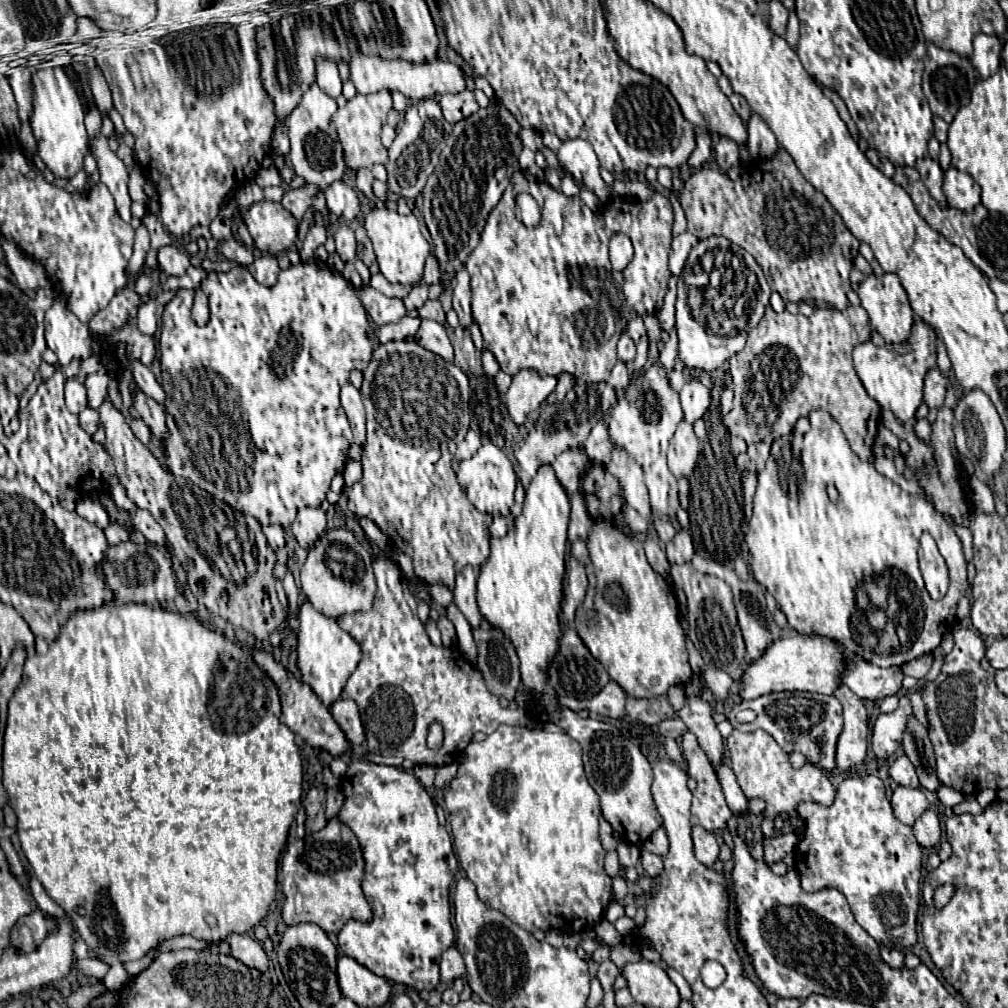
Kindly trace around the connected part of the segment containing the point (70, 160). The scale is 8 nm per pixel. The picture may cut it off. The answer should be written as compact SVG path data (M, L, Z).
M61 67L51 71L35 71L31 77L33 87L33 111L31 111L31 131L37 139L37 151L47 169L59 179L71 179L83 169L83 159L87 155L87 131L83 125L83 111L79 97Z

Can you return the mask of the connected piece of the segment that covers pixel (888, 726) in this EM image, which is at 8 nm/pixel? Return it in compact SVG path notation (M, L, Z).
M903 695L901 701L899 701L899 707L893 713L887 713L887 715L881 713L875 719L873 737L871 737L871 749L879 759L893 757L893 753L901 745L901 739L903 739L905 725L907 725L909 717L913 717L911 701L909 701L907 695Z

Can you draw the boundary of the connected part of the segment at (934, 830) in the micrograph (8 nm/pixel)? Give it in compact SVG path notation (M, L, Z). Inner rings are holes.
M931 809L925 811L917 819L917 823L913 825L913 833L915 833L915 837L917 837L921 847L935 849L939 845L939 839L941 839L941 827L939 827L937 815Z

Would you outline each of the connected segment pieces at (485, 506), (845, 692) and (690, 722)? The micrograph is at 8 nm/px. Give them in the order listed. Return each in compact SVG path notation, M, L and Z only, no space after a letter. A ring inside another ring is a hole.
M485 443L471 459L461 461L459 473L457 473L459 485L465 491L467 499L481 511L481 513L489 513L489 515L509 515L511 507L515 503L513 493L515 493L515 483L517 483L517 475L513 471L511 461L507 459L507 455L495 447L493 443Z
M841 685L835 691L835 697L843 705L845 727L837 743L837 767L853 767L865 759L867 753L867 709L851 689Z
M689 697L685 707L677 713L689 727L689 731L697 737L699 747L711 761L711 765L717 769L725 755L723 737L711 717L711 705L699 697Z

